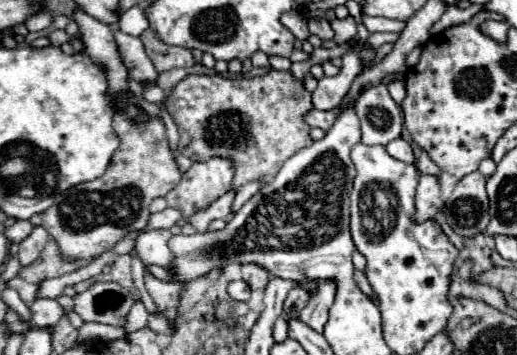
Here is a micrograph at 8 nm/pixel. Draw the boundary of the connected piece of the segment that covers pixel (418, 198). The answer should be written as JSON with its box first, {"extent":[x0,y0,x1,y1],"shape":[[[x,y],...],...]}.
{"extent":[411,175,443,223],"shape":[[[421,175],[417,193],[415,193],[415,213],[411,215],[411,221],[415,223],[429,221],[441,209],[443,209],[443,199],[441,199],[441,187],[439,187],[437,177]]]}

